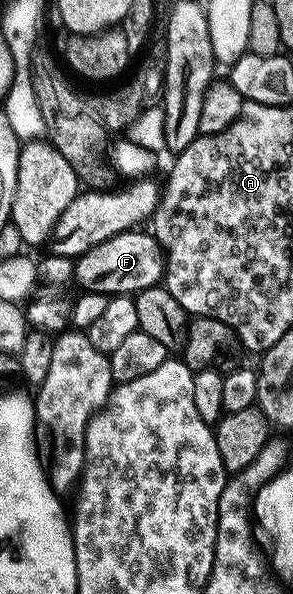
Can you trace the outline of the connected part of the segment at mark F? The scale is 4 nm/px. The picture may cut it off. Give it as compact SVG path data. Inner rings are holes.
M148 231L120 232L99 246L91 246L82 256L76 257L73 278L76 287L88 292L106 294L136 294L162 283L165 275L166 253L160 242Z

